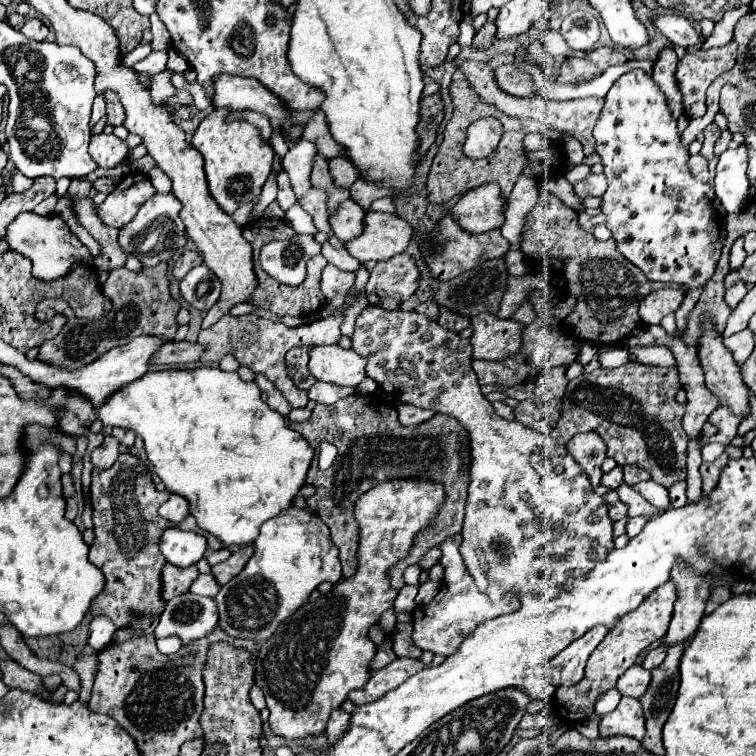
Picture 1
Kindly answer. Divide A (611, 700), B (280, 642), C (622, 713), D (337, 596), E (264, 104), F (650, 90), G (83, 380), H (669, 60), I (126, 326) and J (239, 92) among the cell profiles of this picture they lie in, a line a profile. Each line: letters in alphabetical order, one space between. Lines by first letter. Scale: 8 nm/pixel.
A
B D
C
E J
F
G
H
I

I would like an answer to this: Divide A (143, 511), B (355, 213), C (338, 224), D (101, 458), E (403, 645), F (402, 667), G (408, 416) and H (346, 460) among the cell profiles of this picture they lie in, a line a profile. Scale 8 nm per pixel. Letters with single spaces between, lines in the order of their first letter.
A
B C
D
E
F
G
H

